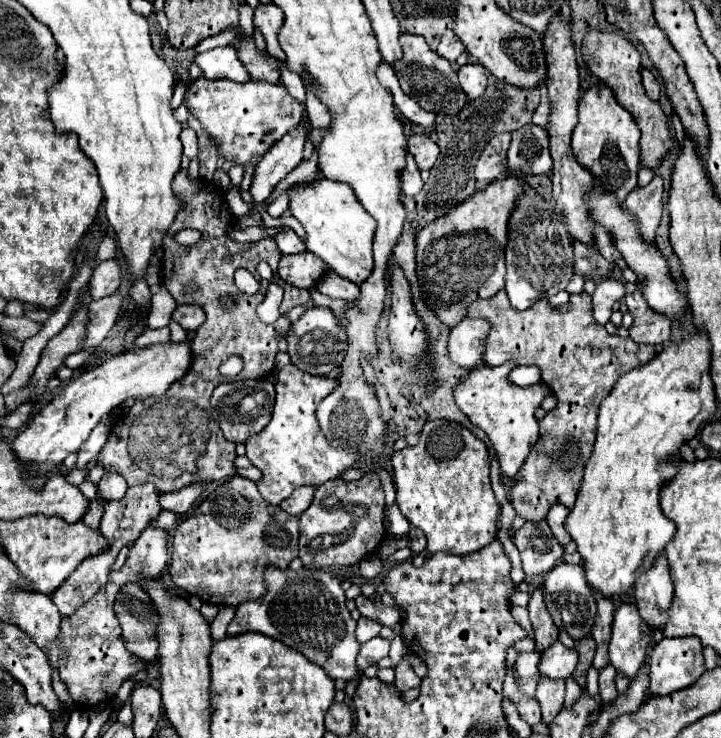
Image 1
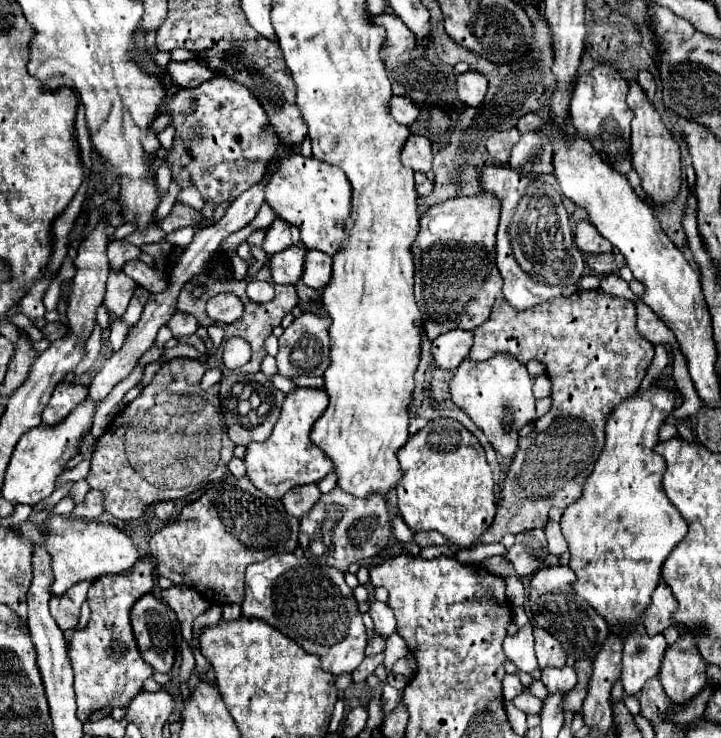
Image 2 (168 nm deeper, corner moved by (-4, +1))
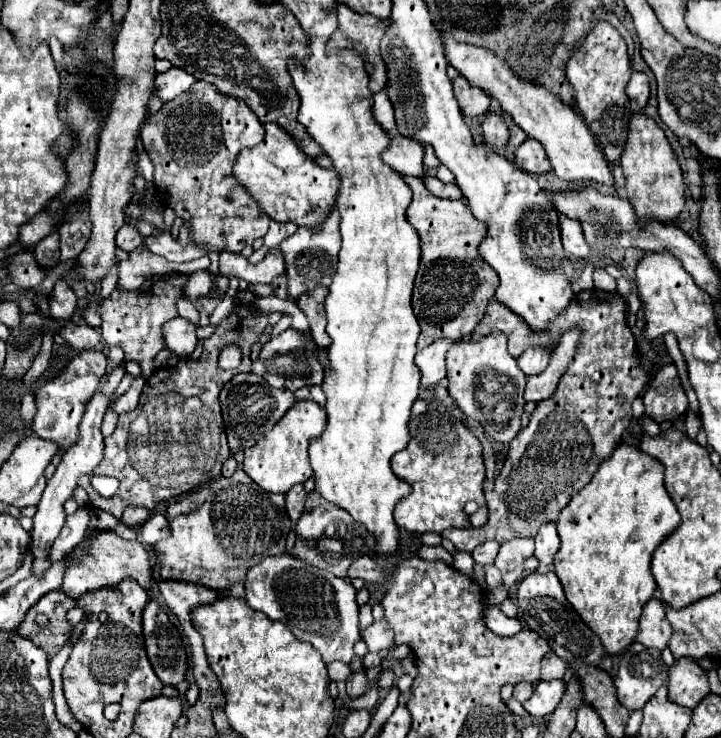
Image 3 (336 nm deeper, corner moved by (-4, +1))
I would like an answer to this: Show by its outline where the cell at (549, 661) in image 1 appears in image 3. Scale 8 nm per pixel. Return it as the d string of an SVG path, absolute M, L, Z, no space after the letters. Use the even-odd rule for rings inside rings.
M541 680L535 686L533 696L523 702L523 708L531 718L537 720L545 718L557 708L557 702L561 702L563 694L565 694L565 684L561 680L549 680L549 682Z

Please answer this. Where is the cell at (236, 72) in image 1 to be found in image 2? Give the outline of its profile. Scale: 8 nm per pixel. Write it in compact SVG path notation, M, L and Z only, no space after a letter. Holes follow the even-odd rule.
M205 60L171 62L169 72L175 80L175 88L197 88L199 84L217 76L217 72L209 70L209 66L205 66Z

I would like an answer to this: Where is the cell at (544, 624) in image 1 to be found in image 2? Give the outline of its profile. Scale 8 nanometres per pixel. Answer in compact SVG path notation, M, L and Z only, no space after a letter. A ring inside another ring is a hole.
M531 622L533 626L533 636L535 636L535 654L539 660L539 668L549 668L549 666L565 666L565 650L563 646L547 632L537 626L537 622Z

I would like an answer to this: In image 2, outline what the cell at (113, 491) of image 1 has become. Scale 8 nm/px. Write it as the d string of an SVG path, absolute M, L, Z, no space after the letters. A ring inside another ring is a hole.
M89 490L85 500L81 504L75 506L75 510L71 512L73 518L99 518L99 514L103 514L103 502L101 502L101 492L99 490Z

